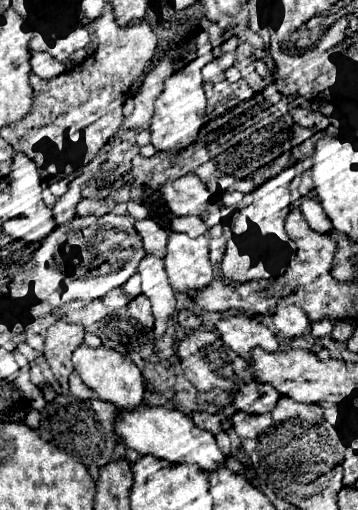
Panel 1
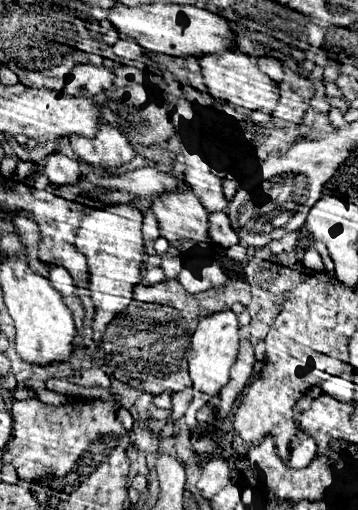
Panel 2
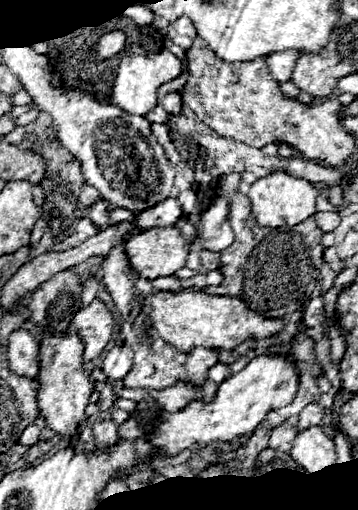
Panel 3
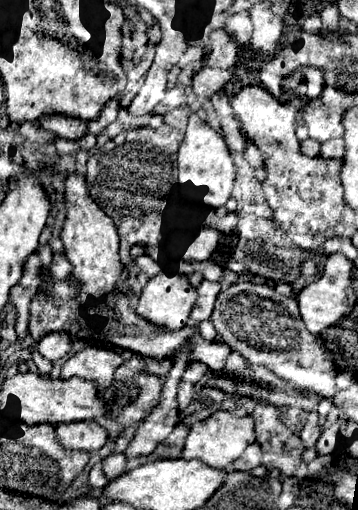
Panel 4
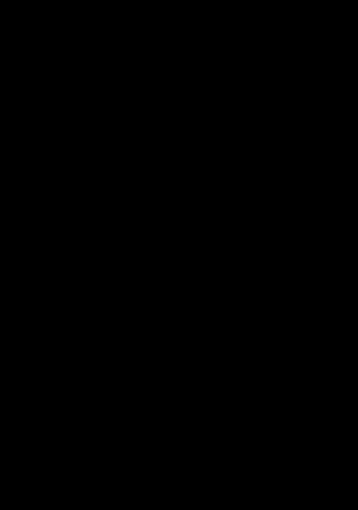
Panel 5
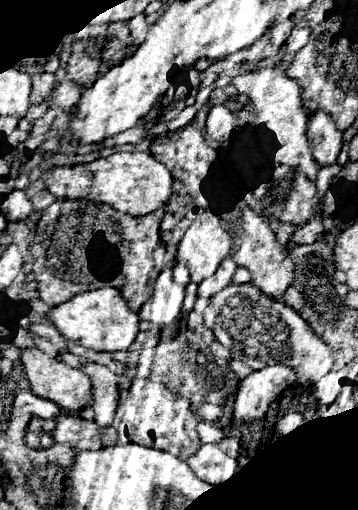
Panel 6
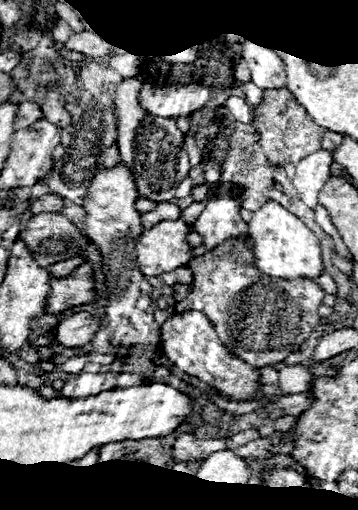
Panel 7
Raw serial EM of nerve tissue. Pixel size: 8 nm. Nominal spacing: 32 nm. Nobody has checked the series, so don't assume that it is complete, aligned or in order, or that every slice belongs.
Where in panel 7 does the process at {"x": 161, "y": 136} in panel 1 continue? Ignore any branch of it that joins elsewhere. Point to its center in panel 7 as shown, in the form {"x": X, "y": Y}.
{"x": 283, "y": 244}

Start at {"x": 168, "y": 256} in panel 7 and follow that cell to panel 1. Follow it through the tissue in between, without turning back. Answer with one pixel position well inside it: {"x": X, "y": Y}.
{"x": 187, "y": 264}

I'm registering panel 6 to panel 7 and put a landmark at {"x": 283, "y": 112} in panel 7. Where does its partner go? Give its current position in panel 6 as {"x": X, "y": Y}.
{"x": 167, "y": 433}

